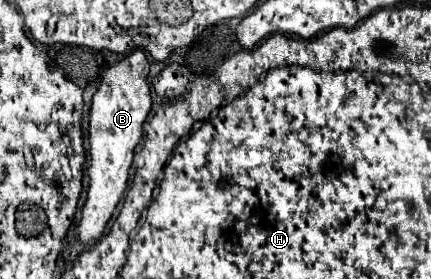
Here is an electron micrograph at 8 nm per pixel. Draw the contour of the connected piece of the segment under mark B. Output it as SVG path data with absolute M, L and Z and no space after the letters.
M133 50L125 60L111 66L101 76L101 86L93 96L89 114L89 192L83 208L83 218L77 228L83 244L93 244L103 236L105 224L109 222L117 202L121 200L129 168L133 164L135 146L143 138L143 122L151 110L151 88L149 88L149 62L143 50Z

